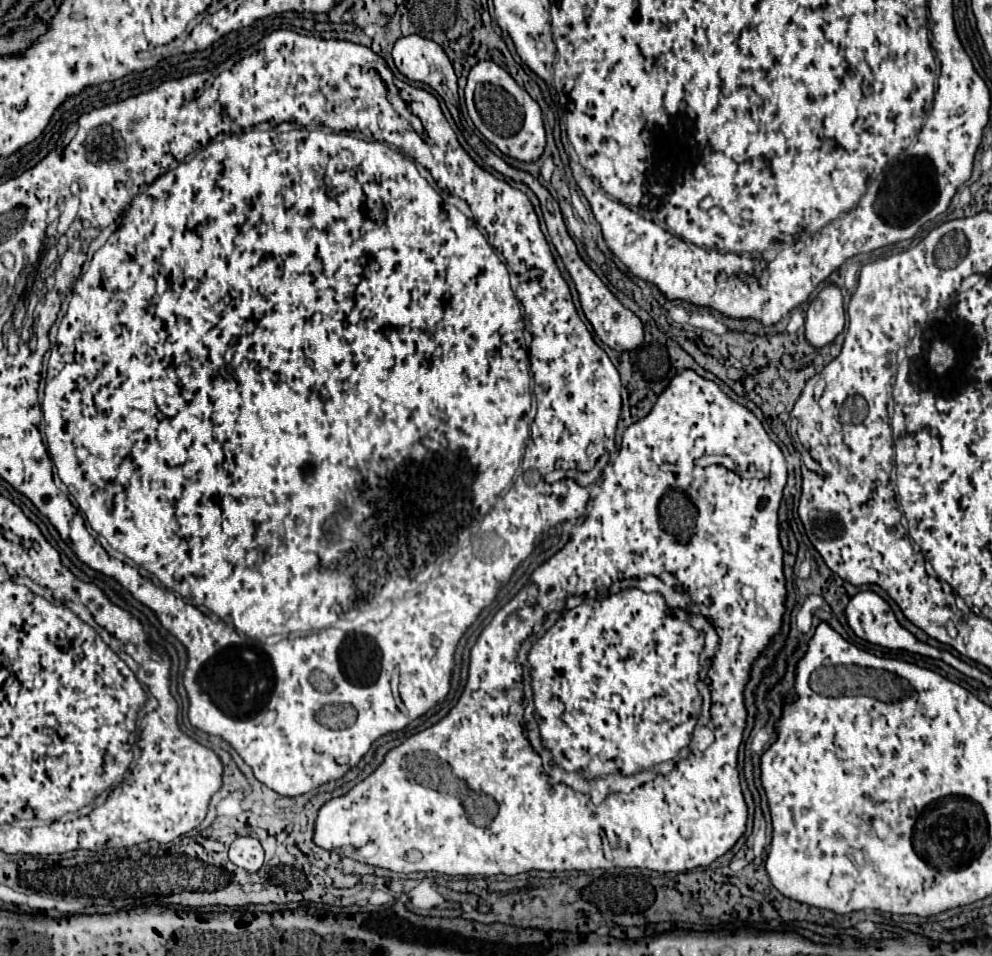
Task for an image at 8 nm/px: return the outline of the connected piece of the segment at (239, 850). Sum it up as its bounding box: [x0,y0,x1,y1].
[230,837,264,873]

